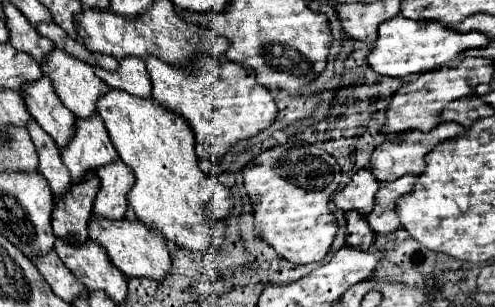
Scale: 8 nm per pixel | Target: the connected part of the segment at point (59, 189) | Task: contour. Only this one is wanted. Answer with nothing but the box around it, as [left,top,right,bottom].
[27,121,71,197]

